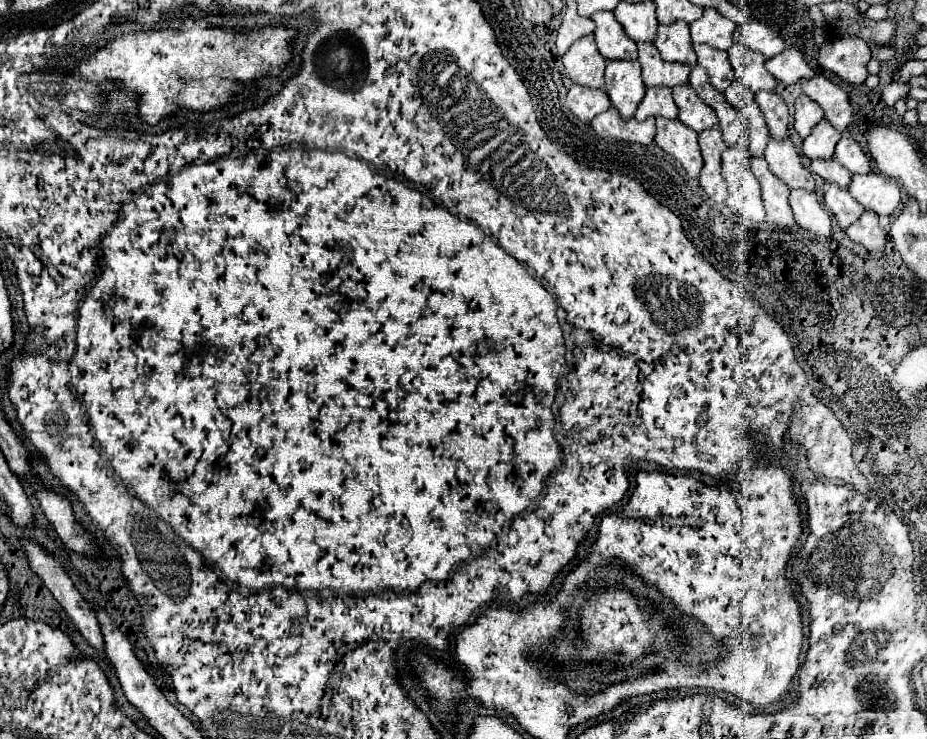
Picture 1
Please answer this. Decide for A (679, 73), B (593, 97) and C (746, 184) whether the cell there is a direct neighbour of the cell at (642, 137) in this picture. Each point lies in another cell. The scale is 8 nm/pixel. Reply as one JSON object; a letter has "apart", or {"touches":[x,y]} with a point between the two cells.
{"A":"apart","B":{"touches":[598,114]},"C":"apart"}

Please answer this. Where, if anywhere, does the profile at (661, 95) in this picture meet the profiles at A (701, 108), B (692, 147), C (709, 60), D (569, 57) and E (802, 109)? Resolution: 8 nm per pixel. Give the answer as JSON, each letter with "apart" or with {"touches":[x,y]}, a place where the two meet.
{"A":{"touches":[674,103]},"B":{"touches":[667,117]},"C":"apart","D":"apart","E":"apart"}

